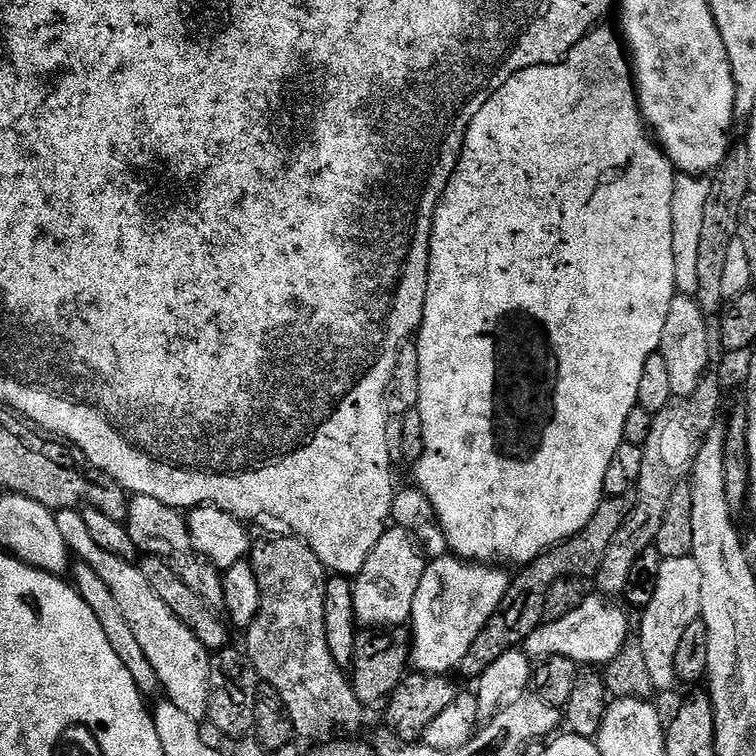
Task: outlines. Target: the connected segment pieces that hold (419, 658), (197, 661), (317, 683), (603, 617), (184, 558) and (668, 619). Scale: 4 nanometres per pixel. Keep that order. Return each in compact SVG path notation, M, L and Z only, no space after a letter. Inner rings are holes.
M452 554L433 559L425 567L410 621L412 664L419 671L448 674L459 669L462 658L466 658L506 598L510 576L503 571L507 572L488 562L463 560Z
M128 566L124 576L128 579L128 588L120 588L116 592L116 604L132 631L138 647L144 651L146 659L152 663L158 679L164 683L167 699L172 700L190 718L203 721L208 716L208 700L212 696L213 657L195 634L185 626L154 594L154 590L146 582L143 571L139 567Z
M295 534L287 535L257 539L251 549L250 563L259 580L261 612L247 625L246 651L254 662L261 681L267 687L273 688L287 708L297 737L305 736L308 740L316 740L312 742L317 745L328 744L331 740L351 740L361 735L366 709L363 702L356 697L345 669L330 650L326 634L326 598L330 573L307 540Z
M589 594L586 602L570 614L557 620L548 620L540 625L526 642L526 652L532 658L561 656L570 658L581 666L606 666L629 643L628 616L619 608L619 603L600 594Z
M133 495L128 504L126 527L130 538L134 538L134 546L141 553L165 560L174 574L178 574L178 578L182 578L182 582L186 582L186 586L190 586L194 594L202 594L206 602L217 606L224 604L224 578L221 569L215 568L196 549L185 513L181 509L166 506L166 502L158 502L158 498Z
M690 555L686 558L670 558L662 562L662 574L658 574L658 590L643 609L638 643L646 654L646 666L650 669L653 689L664 692L678 684L676 655L682 646L682 636L695 620L700 619L702 606L702 566Z

